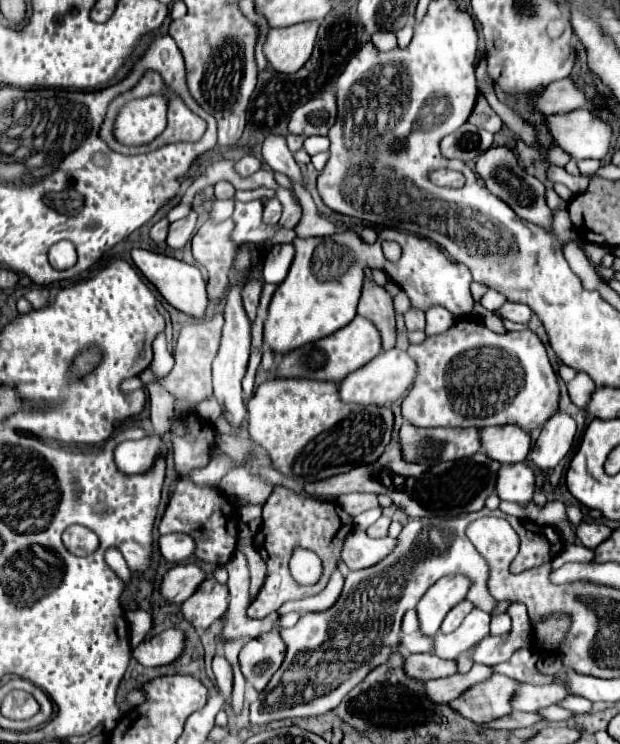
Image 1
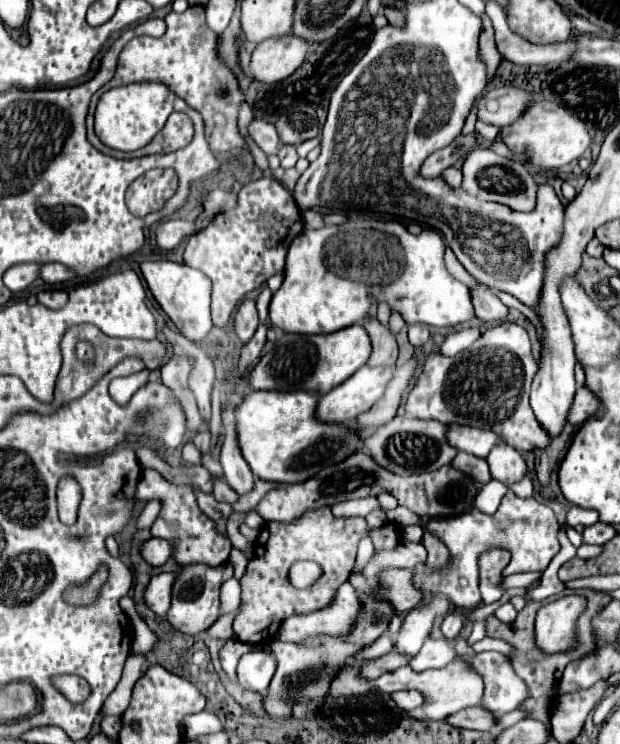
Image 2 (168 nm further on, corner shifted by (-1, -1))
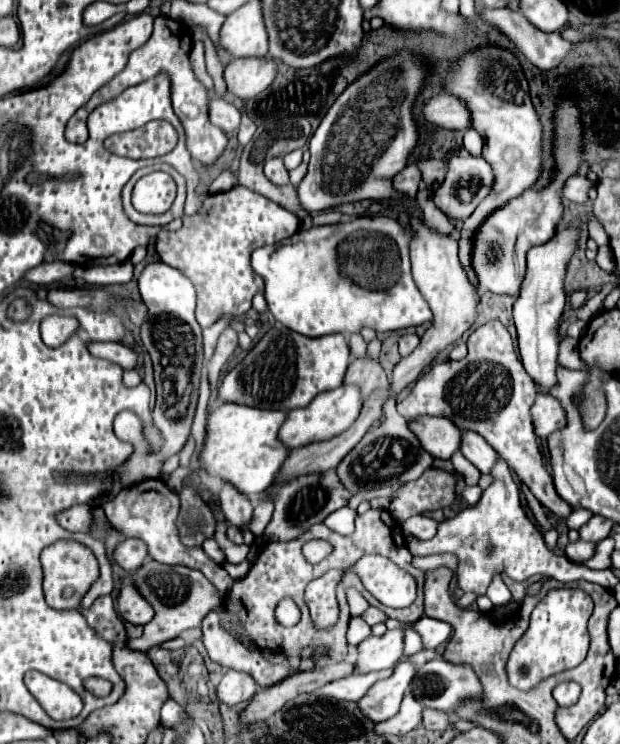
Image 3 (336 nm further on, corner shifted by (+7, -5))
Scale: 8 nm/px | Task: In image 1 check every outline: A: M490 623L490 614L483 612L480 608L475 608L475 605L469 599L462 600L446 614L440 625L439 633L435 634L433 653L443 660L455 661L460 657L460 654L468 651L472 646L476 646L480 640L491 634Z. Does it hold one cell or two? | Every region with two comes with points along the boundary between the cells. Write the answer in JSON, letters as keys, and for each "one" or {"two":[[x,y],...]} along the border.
{"A":{"two":[[474,606],[458,627],[449,633],[439,633]]}}

